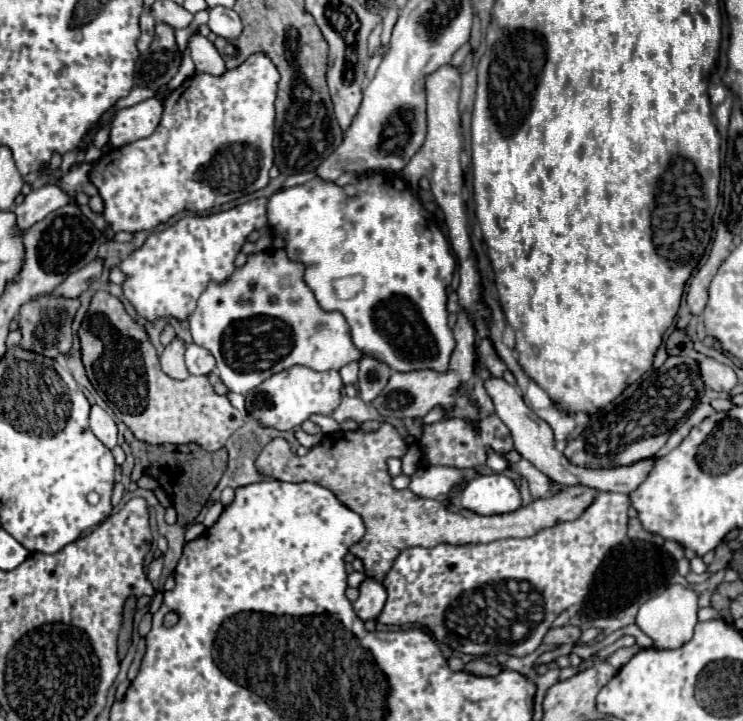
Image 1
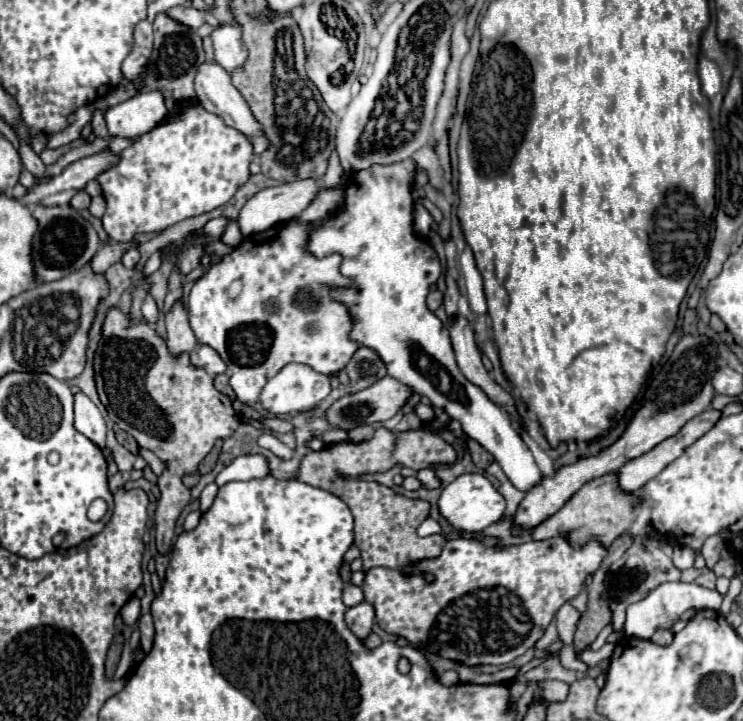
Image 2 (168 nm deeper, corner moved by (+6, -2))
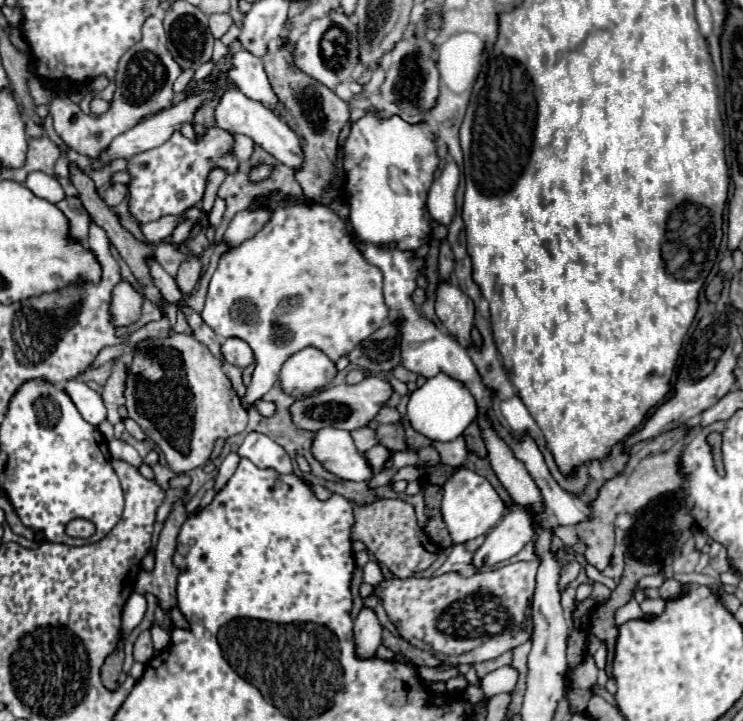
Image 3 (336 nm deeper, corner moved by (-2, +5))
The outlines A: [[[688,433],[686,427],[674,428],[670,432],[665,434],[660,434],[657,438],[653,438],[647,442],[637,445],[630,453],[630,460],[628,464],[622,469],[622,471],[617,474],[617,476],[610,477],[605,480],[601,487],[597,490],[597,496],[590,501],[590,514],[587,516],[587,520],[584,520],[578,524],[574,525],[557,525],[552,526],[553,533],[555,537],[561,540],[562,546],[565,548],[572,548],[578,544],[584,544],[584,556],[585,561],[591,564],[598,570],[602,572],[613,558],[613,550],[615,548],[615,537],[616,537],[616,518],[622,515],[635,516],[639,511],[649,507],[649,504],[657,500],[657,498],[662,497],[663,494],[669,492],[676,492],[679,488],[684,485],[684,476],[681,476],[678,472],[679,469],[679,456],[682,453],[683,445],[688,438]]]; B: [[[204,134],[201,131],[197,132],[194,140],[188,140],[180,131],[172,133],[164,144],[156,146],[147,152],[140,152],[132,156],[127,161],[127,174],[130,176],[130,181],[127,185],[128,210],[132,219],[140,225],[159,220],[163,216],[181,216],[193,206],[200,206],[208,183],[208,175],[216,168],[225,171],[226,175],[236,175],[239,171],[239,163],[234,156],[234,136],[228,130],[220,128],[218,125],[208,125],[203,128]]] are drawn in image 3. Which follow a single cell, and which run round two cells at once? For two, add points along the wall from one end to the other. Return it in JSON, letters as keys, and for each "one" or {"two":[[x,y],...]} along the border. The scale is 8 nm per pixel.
{"A":"one","B":"one"}

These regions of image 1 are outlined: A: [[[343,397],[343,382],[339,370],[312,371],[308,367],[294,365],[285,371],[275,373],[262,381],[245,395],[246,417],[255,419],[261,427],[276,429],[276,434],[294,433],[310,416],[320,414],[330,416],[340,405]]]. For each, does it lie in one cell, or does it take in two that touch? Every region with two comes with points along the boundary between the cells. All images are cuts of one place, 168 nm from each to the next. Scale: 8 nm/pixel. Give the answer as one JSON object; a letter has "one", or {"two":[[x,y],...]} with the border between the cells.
{"A":"one"}

